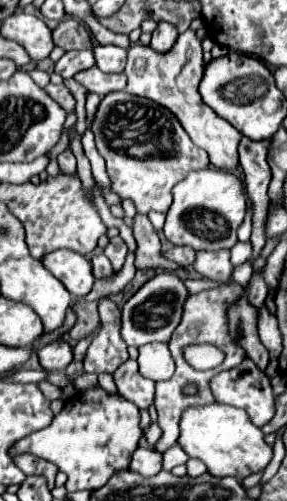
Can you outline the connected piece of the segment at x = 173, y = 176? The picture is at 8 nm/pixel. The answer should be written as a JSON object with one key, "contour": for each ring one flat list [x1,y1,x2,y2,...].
{"contour":[[124,90,110,92,100,100,90,130,94,132,94,142,100,156,106,160,106,172,112,182,110,190,122,200,130,198,142,214,152,210,168,212,176,182,184,180,192,170,202,170,208,166,208,154,194,146,168,108,148,98,132,96]]}

